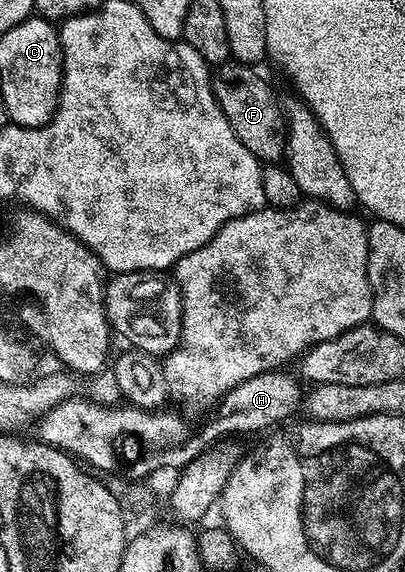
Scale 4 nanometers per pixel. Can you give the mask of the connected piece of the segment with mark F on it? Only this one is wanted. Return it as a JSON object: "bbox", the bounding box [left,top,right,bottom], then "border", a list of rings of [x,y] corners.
{"bbox":[211,62,288,165],"border":[[[229,62],[219,65],[211,73],[212,93],[222,114],[226,114],[226,122],[230,122],[230,130],[238,134],[238,142],[265,165],[280,164],[288,146],[286,112],[283,107],[280,109],[271,86],[256,71],[251,64]]]}

